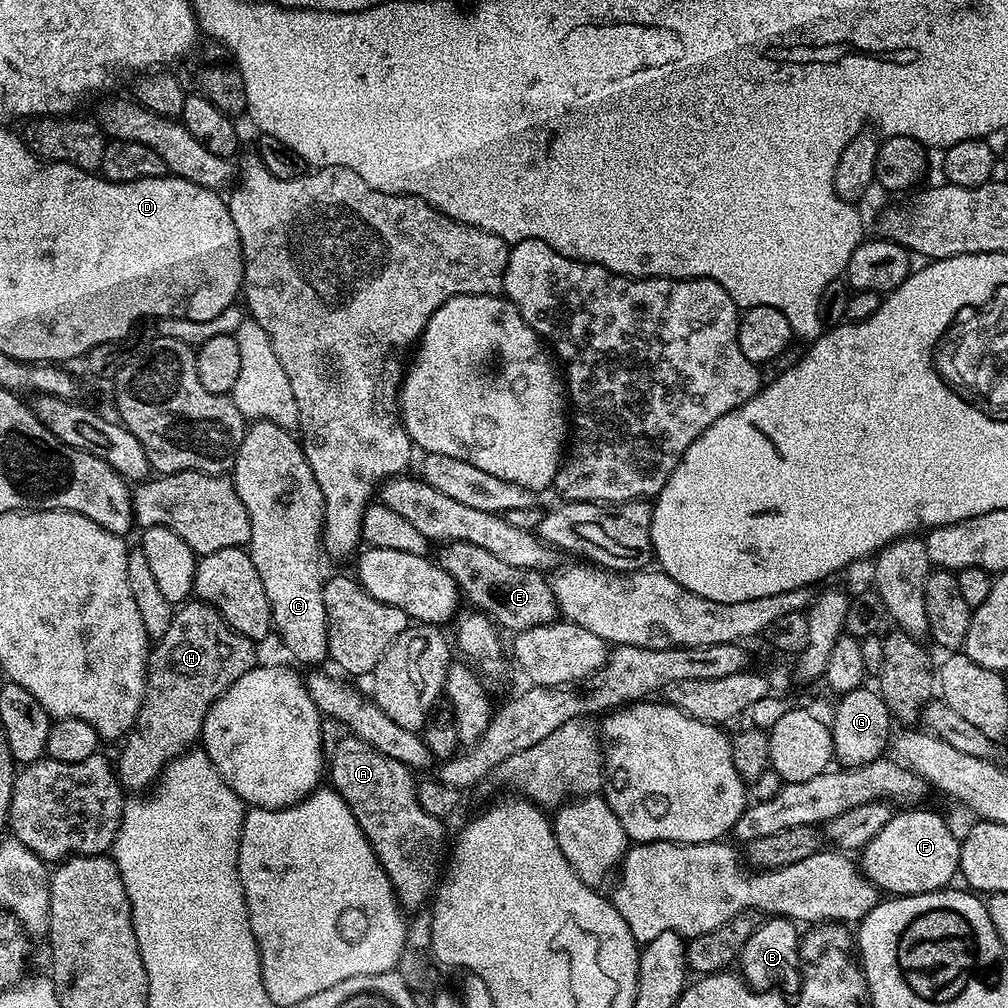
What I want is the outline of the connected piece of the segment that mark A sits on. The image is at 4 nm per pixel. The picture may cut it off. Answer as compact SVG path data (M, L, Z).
M348 734L345 735L345 737L345 740L342 741L341 744L333 750L333 752L332 749L330 752L330 776L332 772L332 780L330 780L331 787L335 788L337 794L344 799L346 806L350 806L350 810L354 814L354 818L358 822L358 826L366 834L366 838L370 842L370 846L378 858L378 862L382 866L382 870L386 870L386 874L392 883L392 888L396 891L396 898L400 901L401 908L411 910L411 908L422 907L424 903L425 907L425 905L433 899L434 893L442 880L442 864L440 868L440 855L442 855L443 852L446 852L446 844L444 848L444 828L440 825L443 824L441 817L431 816L430 814L426 814L426 810L422 810L422 806L416 797L417 781L415 779L412 780L412 776L414 776L413 769L407 768L405 764L398 762L394 758L390 758L386 754L382 754L374 746L370 746L364 740L359 740L357 736Z

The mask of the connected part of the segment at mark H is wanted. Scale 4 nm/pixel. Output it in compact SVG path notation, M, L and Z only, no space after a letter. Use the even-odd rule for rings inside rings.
M188 602L179 609L180 612L172 621L168 624L168 629L164 632L164 637L160 641L155 641L154 647L151 649L150 655L148 657L148 686L144 689L144 705L140 707L140 713L138 718L134 722L134 726L129 730L127 736L124 737L122 743L119 745L120 757L115 757L114 767L119 775L120 783L125 789L131 790L131 788L144 788L149 784L149 786L155 785L159 781L161 772L168 767L168 763L171 760L176 759L177 756L184 755L185 752L189 751L193 747L192 744L201 739L202 733L204 731L204 719L208 713L208 709L212 707L212 703L220 699L220 695L226 691L232 683L236 680L242 678L242 674L246 674L251 670L251 668L257 667L258 660L256 660L256 648L257 645L251 640L247 640L242 634L238 634L230 625L225 624L221 620L220 615L210 607L209 604L203 602Z

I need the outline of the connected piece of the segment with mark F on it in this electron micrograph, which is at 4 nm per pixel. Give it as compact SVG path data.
M918 809L897 811L859 853L860 871L881 893L917 896L923 892L941 891L955 881L952 879L957 879L961 841L942 819Z

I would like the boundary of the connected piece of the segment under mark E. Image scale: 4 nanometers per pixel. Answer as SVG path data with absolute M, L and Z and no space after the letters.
M450 540L439 545L438 563L460 588L463 599L473 604L473 609L491 618L501 629L509 628L515 634L530 630L534 626L551 624L557 619L558 609L555 596L547 579L539 571L531 568L515 568L502 558L494 558L490 550L474 546L474 542Z

